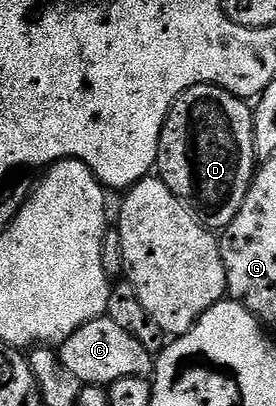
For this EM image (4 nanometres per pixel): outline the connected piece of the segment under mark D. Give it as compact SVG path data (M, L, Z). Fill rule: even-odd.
M197 85L192 87L187 93L181 93L178 96L177 103L170 108L170 113L166 117L166 122L160 135L158 144L158 164L156 166L157 176L165 185L170 188L172 195L176 195L182 200L182 203L189 207L190 212L211 231L221 231L226 229L236 219L240 207L250 190L250 182L254 179L256 172L256 158L254 156L254 114L251 106L243 98L234 97L228 91L224 91L219 85Z

